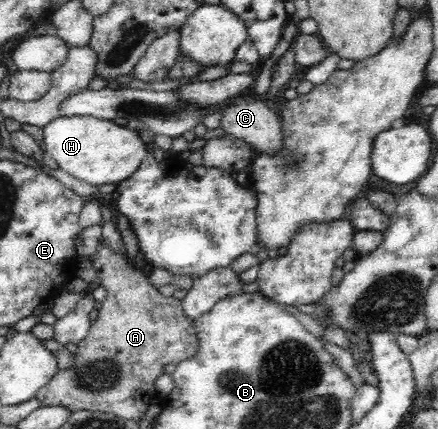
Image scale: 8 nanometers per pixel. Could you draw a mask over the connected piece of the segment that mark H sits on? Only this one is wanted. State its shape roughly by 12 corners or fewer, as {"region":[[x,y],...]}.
{"region":[[113,120],[42,127],[61,171],[91,185],[131,177],[147,153]]}

